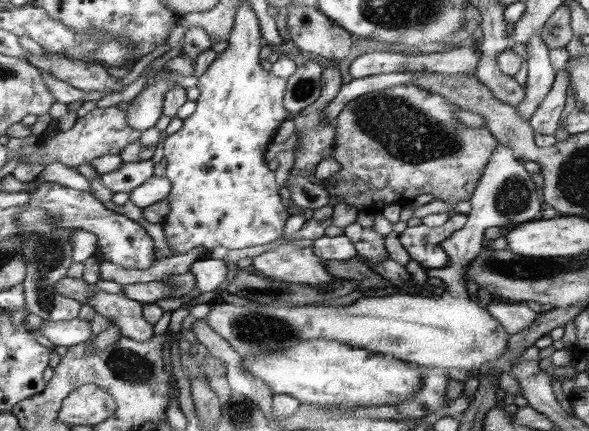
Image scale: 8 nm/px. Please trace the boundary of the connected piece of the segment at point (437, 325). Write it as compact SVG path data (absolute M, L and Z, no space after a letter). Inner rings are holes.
M499 143L491 161L488 162L487 169L483 172L483 177L478 182L474 196L471 197L471 213L467 214L467 223L464 228L451 233L451 237L444 240L441 244L444 252L448 255L449 263L441 270L429 271L431 281L434 278L443 280L445 289L442 296L410 296L410 292L393 293L384 296L365 296L362 295L349 306L270 306L270 304L246 304L246 306L234 306L221 298L212 302L211 310L205 317L207 325L217 332L224 340L230 343L232 348L241 356L249 356L259 350L282 350L297 342L312 340L313 338L323 338L324 340L335 340L349 344L352 348L363 348L371 350L390 358L400 359L409 364L418 366L435 366L445 372L451 368L478 372L480 366L495 368L504 352L509 350L509 338L511 334L484 310L479 302L472 300L466 292L467 268L485 248L484 230L498 226L503 231L512 230L519 224L535 221L542 218L542 202L538 196L538 186L532 181L531 174L525 170L525 166L516 161L512 151Z

